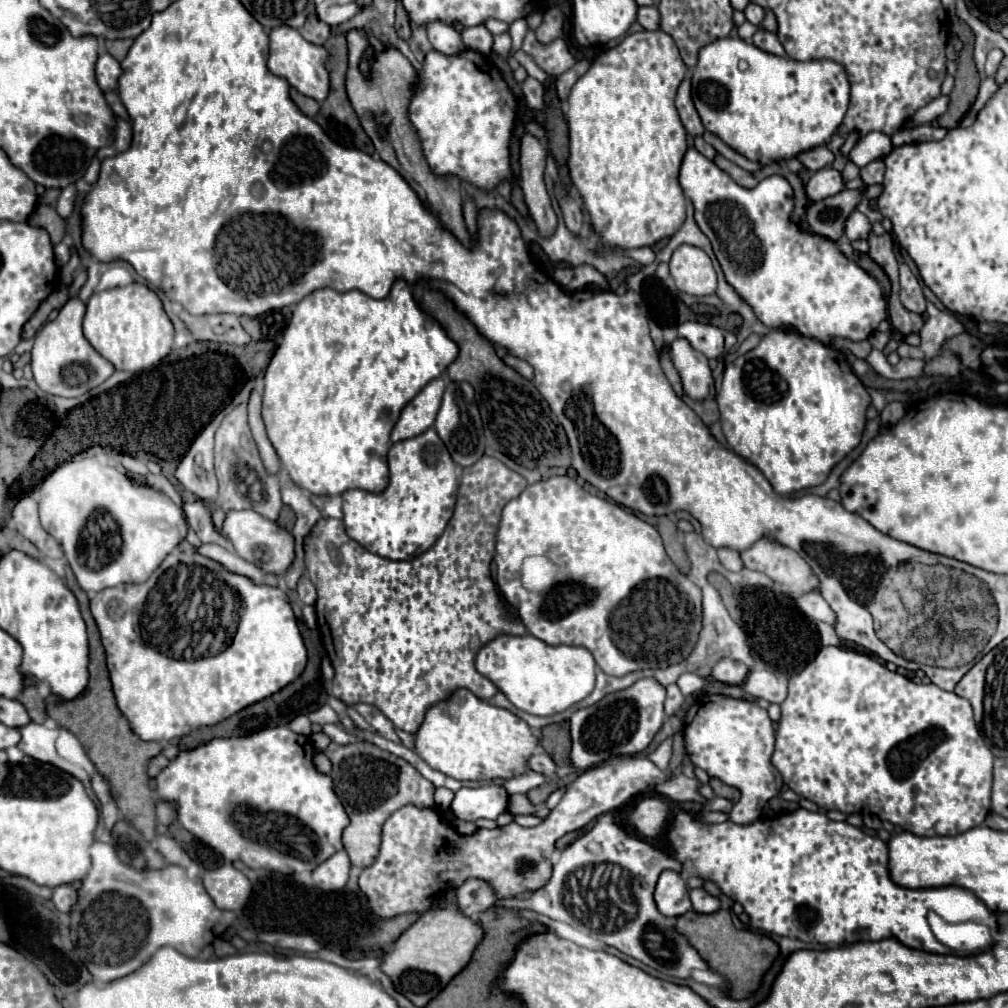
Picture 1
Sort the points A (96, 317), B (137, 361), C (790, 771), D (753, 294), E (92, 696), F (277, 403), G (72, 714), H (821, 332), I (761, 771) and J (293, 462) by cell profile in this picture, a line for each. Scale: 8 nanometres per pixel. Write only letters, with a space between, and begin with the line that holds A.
A B
C
D H
E G
F J
I

